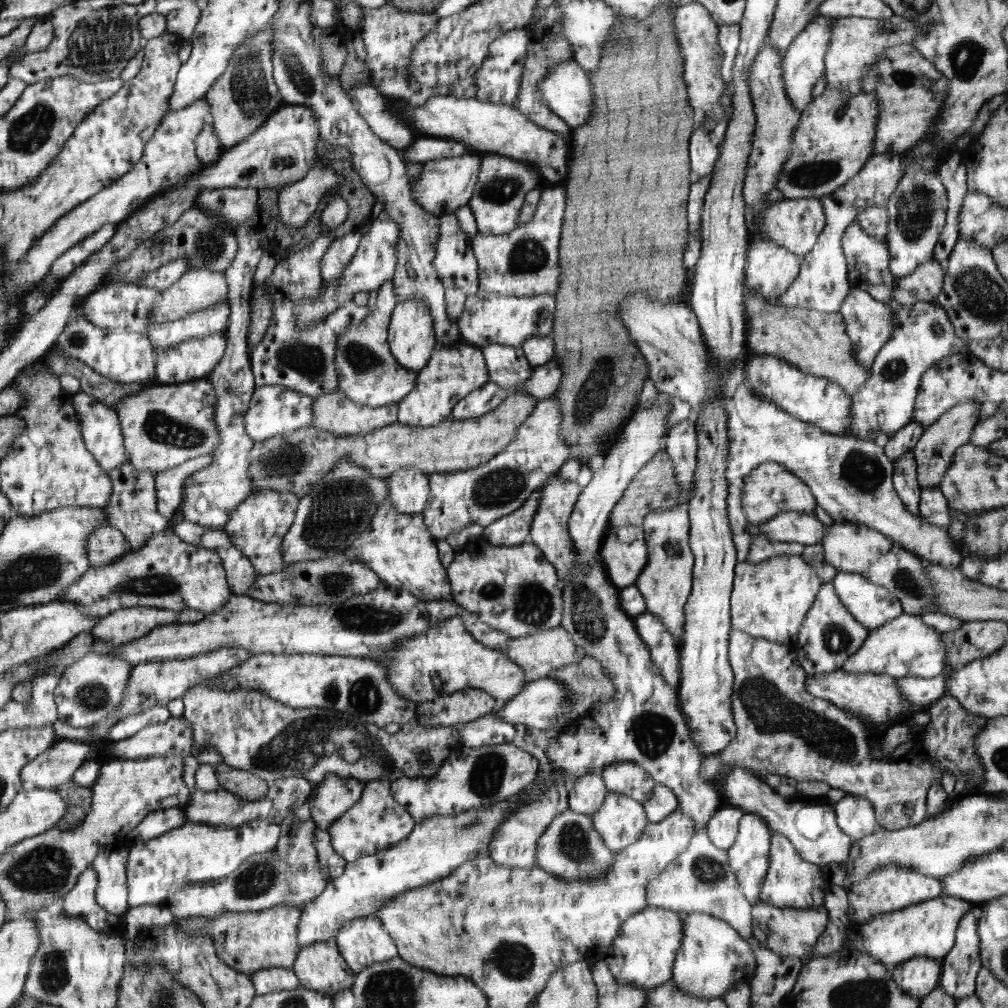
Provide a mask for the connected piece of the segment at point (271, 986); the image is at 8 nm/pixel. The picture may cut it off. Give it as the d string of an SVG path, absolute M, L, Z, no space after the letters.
M266 968L250 974L257 996L273 992L294 990L300 986L292 968Z

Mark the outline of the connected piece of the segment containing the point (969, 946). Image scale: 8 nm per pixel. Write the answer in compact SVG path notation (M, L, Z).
M968 912L958 925L954 946L941 962L939 986L956 998L969 997L976 992L976 980L981 969L978 915Z

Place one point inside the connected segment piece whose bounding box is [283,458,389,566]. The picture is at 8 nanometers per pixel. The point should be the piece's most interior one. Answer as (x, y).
(336, 511)

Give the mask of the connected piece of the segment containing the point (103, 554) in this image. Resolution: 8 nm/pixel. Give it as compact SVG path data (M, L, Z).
M104 523L96 527L89 538L89 560L90 565L100 567L106 563L114 562L120 555L126 554L130 549L129 542L125 536L112 527L109 523Z

